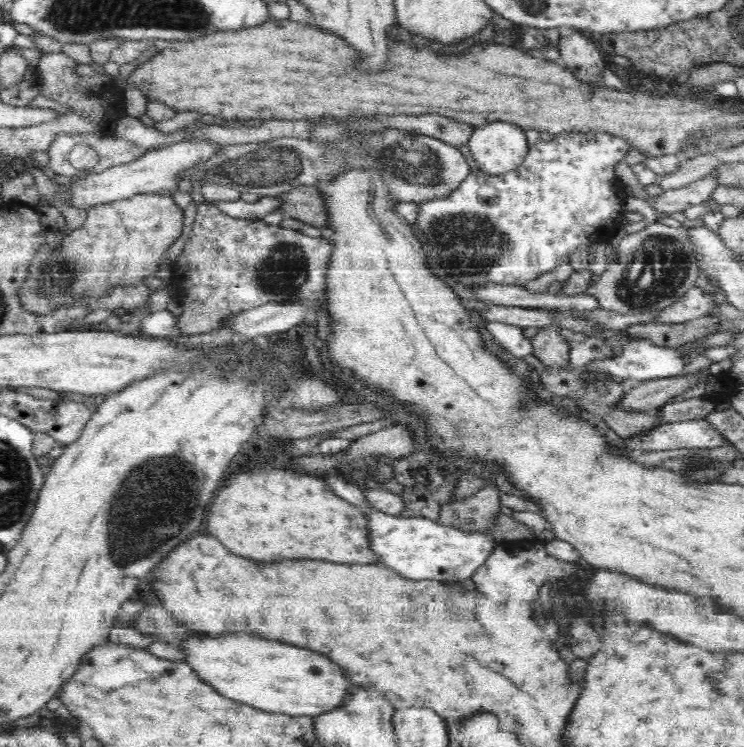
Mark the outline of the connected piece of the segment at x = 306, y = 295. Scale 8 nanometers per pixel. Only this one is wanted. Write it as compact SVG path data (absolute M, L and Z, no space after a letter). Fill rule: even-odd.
M209 202L196 207L193 229L185 247L176 260L182 278L184 291L187 292L187 308L177 318L177 328L182 336L210 333L222 322L238 313L262 309L274 304L280 307L300 306L310 311L310 316L323 309L326 300L325 270L331 246L320 237L308 237L300 231L267 224L262 219L230 218L222 214Z

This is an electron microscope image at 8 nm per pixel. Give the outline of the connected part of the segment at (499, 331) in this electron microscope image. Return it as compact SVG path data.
M489 322L487 329L498 344L516 357L524 359L527 356L535 355L534 332L536 330L506 322Z

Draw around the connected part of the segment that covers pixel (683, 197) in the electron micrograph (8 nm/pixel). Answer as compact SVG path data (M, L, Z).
M710 173L684 188L667 190L661 196L650 197L647 201L656 210L671 215L674 212L684 212L692 206L700 206L700 204L708 202L712 198L714 190L720 185L722 185L720 177Z

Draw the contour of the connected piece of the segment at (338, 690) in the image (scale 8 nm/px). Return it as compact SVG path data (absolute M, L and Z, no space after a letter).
M191 630L190 634L174 646L181 652L183 663L189 666L191 672L204 684L211 686L216 694L268 712L284 713L291 717L313 717L334 708L345 698L345 688L350 683L339 668L321 654L252 632L224 630L215 635Z

